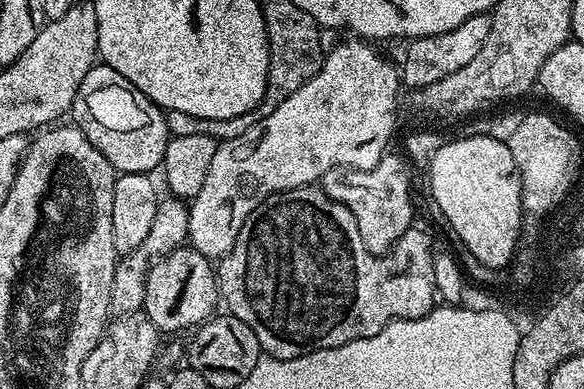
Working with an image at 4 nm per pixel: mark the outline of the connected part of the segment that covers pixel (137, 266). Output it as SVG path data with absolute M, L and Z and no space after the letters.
M180 198L162 199L157 205L155 222L151 222L151 230L147 238L138 248L131 249L118 259L115 266L115 278L111 278L110 309L117 316L128 316L131 312L140 312L145 306L145 286L147 274L153 269L154 264L182 247L189 238L189 210L186 201Z

